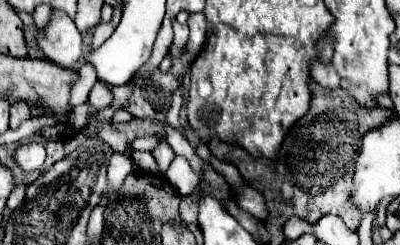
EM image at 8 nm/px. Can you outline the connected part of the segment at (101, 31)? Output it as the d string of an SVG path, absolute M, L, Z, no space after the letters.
M98 23L96 25L96 29L94 29L94 39L92 39L92 51L94 49L98 49L110 35L112 35L112 31L114 31L114 27L110 25L110 23Z

